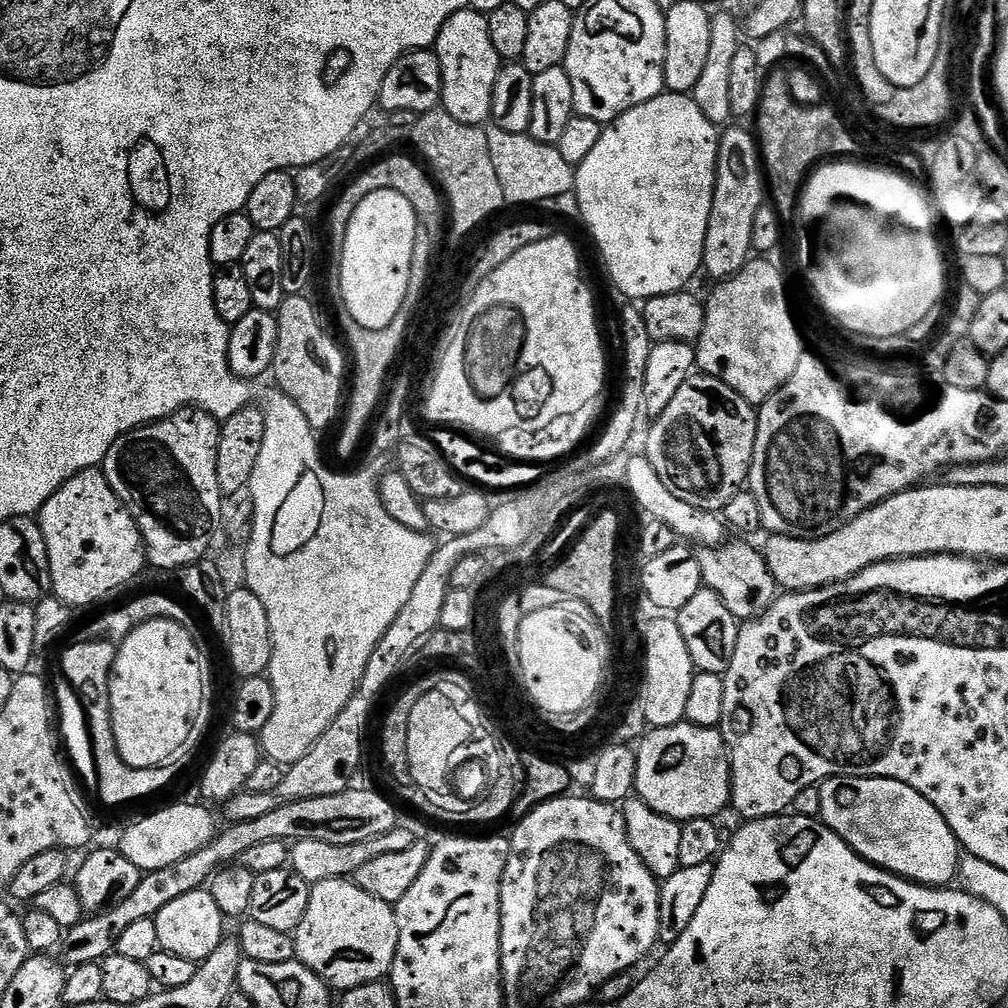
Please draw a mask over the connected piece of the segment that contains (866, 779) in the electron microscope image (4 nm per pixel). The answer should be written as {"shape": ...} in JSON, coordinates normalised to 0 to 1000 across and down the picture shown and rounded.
{"shape":[[[824,770],[813,784],[813,813],[857,853],[922,881],[936,881],[949,872],[954,842],[946,823],[911,784],[866,770]]]}

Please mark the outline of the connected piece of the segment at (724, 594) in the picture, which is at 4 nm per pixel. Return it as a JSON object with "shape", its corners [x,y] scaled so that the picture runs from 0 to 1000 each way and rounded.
{"shape":[[[725,537],[714,545],[697,543],[691,549],[693,564],[696,565],[697,580],[716,593],[732,617],[750,615],[772,594],[770,575],[759,560],[757,549],[751,545],[749,547],[741,537],[731,537]]]}

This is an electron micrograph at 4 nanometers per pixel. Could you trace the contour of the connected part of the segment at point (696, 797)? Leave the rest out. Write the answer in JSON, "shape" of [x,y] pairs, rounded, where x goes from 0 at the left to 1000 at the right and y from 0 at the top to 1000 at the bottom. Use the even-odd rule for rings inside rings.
{"shape":[[[676,716],[665,720],[664,722],[648,722],[634,735],[633,741],[630,743],[631,748],[631,780],[630,789],[641,796],[641,800],[645,800],[653,808],[657,808],[661,812],[672,815],[680,815],[687,813],[702,813],[712,811],[717,802],[723,801],[726,793],[726,756],[722,748],[722,737],[718,735],[718,730],[714,727],[713,721],[709,722],[693,722],[682,716]]]}

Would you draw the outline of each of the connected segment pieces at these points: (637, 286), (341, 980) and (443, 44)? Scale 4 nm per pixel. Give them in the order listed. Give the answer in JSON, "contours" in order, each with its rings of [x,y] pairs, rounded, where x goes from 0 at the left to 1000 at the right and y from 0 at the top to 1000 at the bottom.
{"contours":[[[[662,89],[654,95],[645,97],[645,101],[637,101],[637,105],[629,105],[621,109],[613,118],[600,126],[597,137],[585,149],[581,161],[577,161],[571,167],[570,191],[576,204],[574,217],[583,225],[583,230],[587,233],[587,238],[591,241],[591,246],[595,249],[595,254],[599,257],[599,262],[603,265],[603,274],[611,281],[611,286],[627,300],[640,300],[650,294],[669,292],[680,289],[684,285],[686,278],[690,273],[695,273],[698,260],[698,241],[700,240],[700,228],[704,220],[704,208],[708,200],[708,185],[710,184],[710,162],[712,161],[712,149],[714,148],[715,128],[692,109],[692,101],[688,101],[686,94],[678,91],[664,91]]],[[[345,871],[315,875],[309,878],[309,883],[304,907],[300,907],[300,915],[292,926],[294,951],[315,966],[315,970],[319,970],[319,974],[334,985],[351,982],[351,978],[363,978],[372,972],[380,973],[388,965],[393,945],[394,923],[390,898],[367,891],[363,883]]],[[[461,10],[450,14],[443,25],[438,28],[431,45],[435,58],[435,65],[438,69],[438,100],[439,110],[446,113],[446,117],[454,117],[454,121],[479,124],[488,114],[488,94],[490,81],[494,77],[498,66],[496,55],[490,50],[490,42],[486,42],[484,18],[477,12]]]]}

